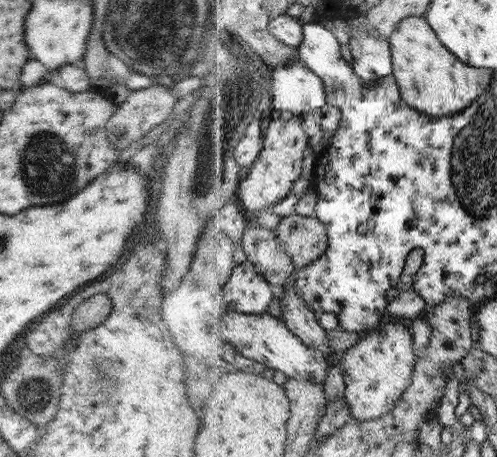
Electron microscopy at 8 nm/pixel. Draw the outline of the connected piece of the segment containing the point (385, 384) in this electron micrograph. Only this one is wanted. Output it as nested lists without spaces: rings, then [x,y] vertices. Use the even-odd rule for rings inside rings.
[[[388,319],[384,328],[367,335],[346,353],[343,374],[346,384],[345,398],[354,418],[376,420],[397,407],[404,393],[412,386],[417,369],[416,334],[409,322]]]

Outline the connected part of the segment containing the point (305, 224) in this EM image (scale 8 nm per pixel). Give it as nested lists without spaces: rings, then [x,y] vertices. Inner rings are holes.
[[[300,214],[284,217],[276,230],[278,237],[285,245],[286,251],[291,255],[299,270],[314,264],[316,260],[325,255],[329,248],[329,229],[324,225],[323,220],[320,220],[315,215],[310,218],[308,216],[300,216]]]

